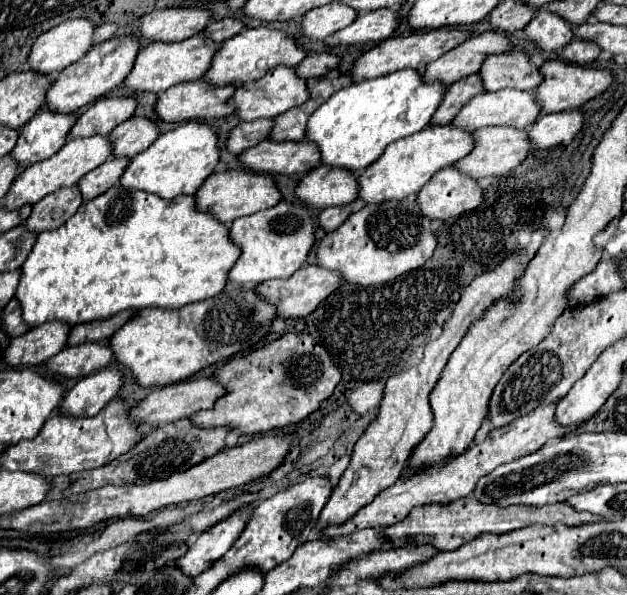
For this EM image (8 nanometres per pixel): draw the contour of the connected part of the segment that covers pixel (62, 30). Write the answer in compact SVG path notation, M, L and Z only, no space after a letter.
M68 19L52 27L34 41L28 55L30 69L56 77L92 47L92 33L94 25L88 19Z

